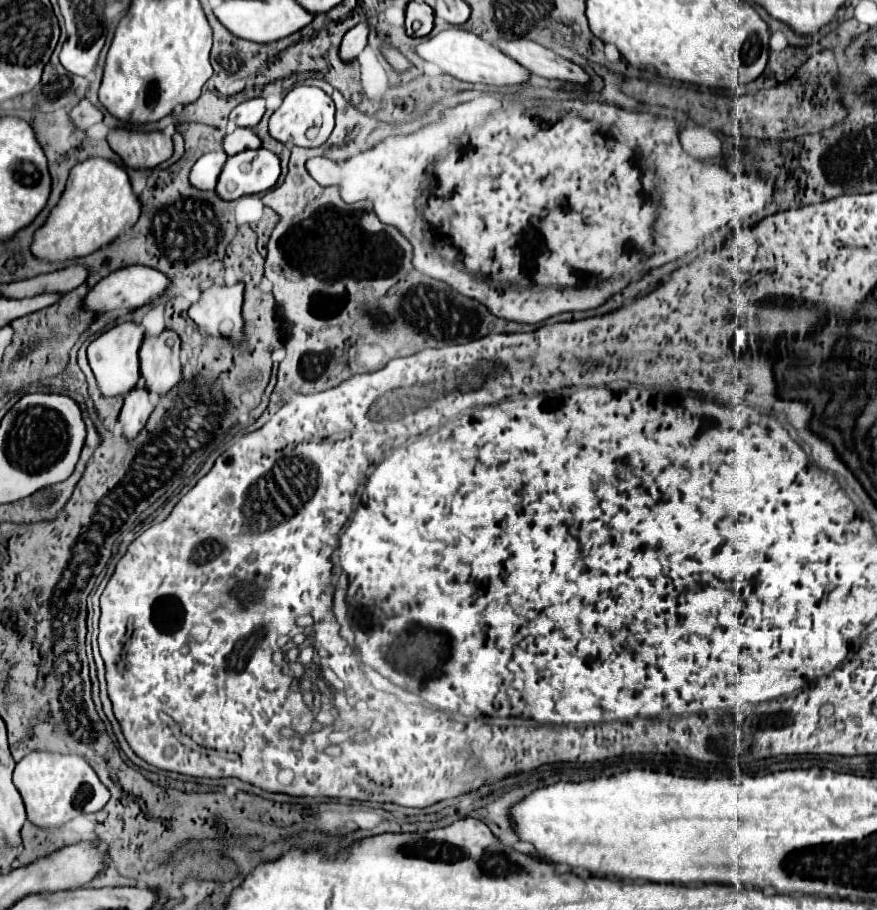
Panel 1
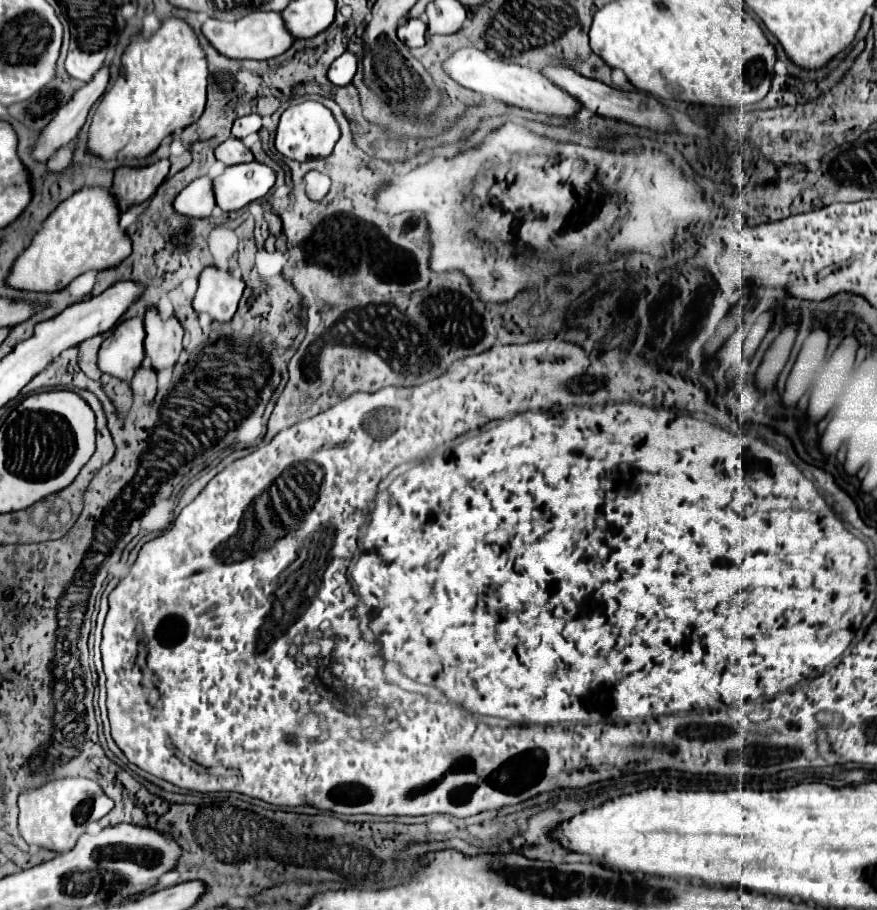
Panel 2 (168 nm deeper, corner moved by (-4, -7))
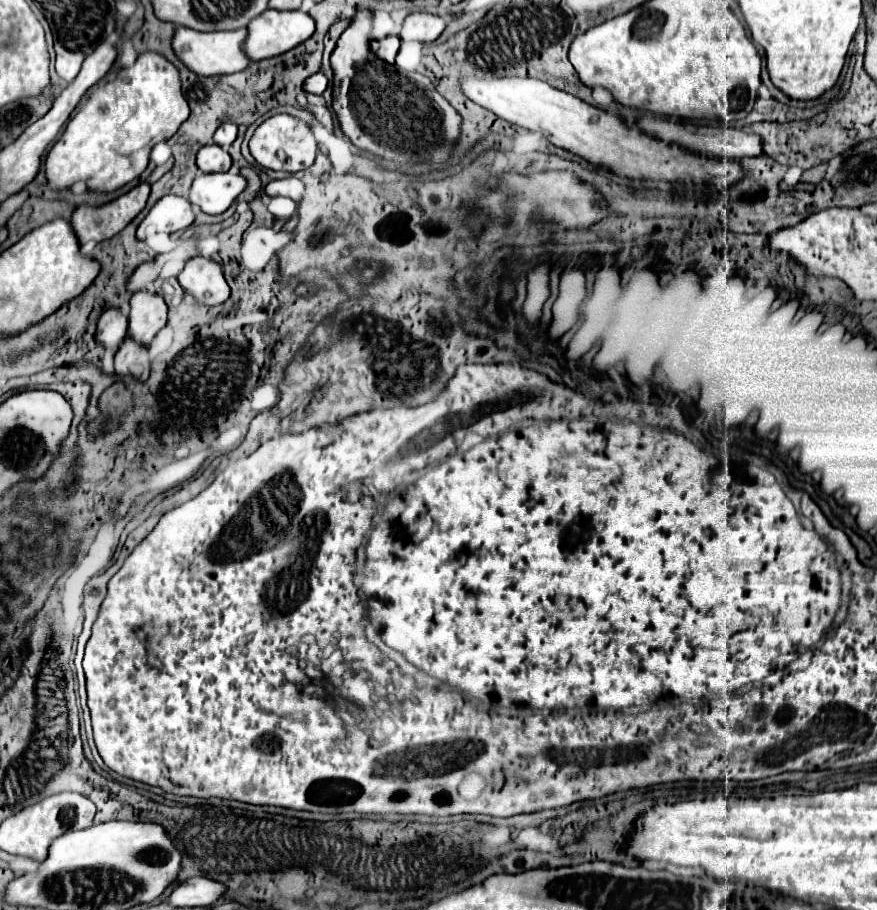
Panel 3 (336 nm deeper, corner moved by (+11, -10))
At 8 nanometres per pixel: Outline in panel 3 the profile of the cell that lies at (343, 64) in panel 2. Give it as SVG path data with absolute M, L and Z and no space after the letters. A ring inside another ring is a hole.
M316 73L316 75L312 75L312 77L308 77L304 81L304 91L314 93L314 95L322 95L322 91L326 89L326 85L328 85L328 79L322 73Z

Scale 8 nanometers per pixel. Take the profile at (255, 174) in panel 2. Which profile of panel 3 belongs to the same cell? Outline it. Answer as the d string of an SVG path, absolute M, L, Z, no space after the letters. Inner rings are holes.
M198 173L190 187L190 203L208 215L224 213L244 191L246 179L240 173Z

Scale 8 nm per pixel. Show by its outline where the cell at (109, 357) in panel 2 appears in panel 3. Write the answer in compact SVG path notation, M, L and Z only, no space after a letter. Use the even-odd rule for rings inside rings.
M112 307L100 315L98 327L96 327L96 339L104 347L110 347L116 351L116 347L120 345L120 339L124 339L126 335L126 329L128 329L128 317L120 309Z

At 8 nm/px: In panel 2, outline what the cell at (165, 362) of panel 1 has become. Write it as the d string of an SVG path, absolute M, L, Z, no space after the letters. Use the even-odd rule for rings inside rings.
M149 308L145 314L145 356L151 360L155 372L173 368L183 350L181 338L183 328L177 318L161 320L155 308Z

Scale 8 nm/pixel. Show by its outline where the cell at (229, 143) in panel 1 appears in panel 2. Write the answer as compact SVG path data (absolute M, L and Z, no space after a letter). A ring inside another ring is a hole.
M229 138L223 144L219 144L215 148L215 156L225 166L233 166L233 164L239 164L239 162L251 162L251 160L255 160L253 152L239 138Z

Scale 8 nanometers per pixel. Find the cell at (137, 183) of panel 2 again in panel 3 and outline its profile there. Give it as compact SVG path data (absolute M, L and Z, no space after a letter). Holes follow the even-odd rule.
M140 183L126 195L102 207L88 207L88 205L78 207L70 221L78 237L78 243L86 243L86 241L100 243L114 237L144 209L148 193L150 193L150 185Z

